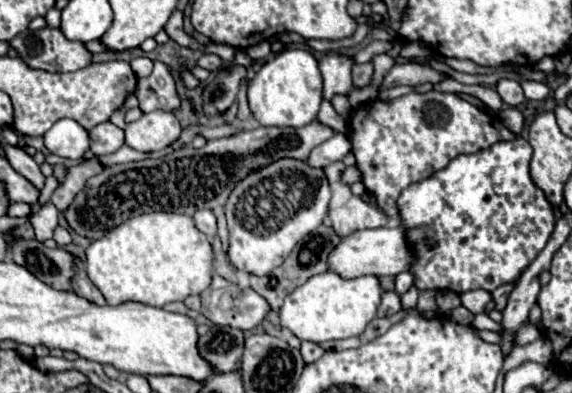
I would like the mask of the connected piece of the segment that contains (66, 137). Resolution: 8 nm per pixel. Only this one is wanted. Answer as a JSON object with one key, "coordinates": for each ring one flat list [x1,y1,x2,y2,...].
{"coordinates":[[64,118,44,134,44,144,56,156,78,160,88,150,88,132,76,120]]}

